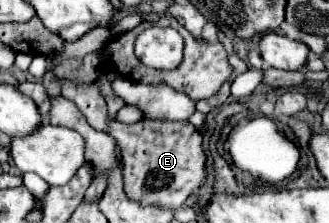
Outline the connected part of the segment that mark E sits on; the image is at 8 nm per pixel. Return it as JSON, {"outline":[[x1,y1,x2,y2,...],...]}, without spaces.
{"outline":[[63,79,61,83,61,93,63,97,71,99,81,113,87,117,89,125,95,127,97,131,109,133,123,157,123,175,125,175,125,191,131,199,139,203,151,203,151,205,161,205,161,207,181,207,187,197,197,191,205,179,205,151,203,151,203,135,199,133,197,127,193,127,187,121,137,121,131,125,119,123,117,119,109,119,109,111,105,105,105,99,101,97,97,85,75,85,69,79]]}

